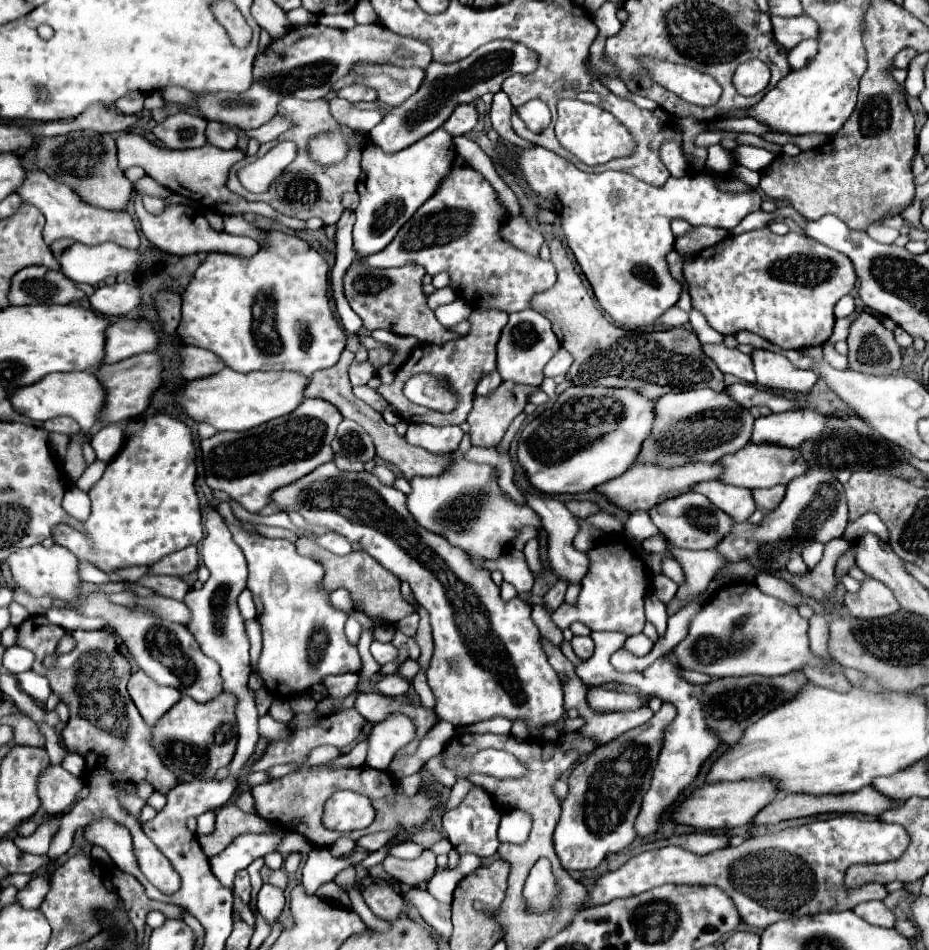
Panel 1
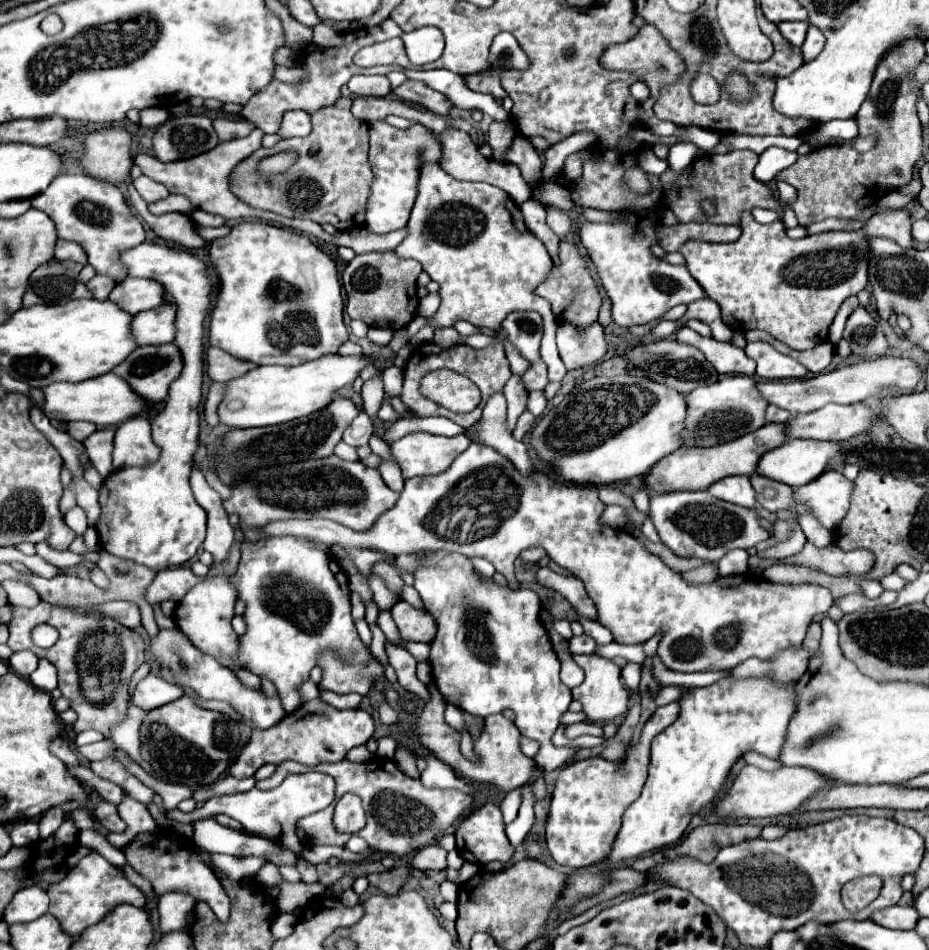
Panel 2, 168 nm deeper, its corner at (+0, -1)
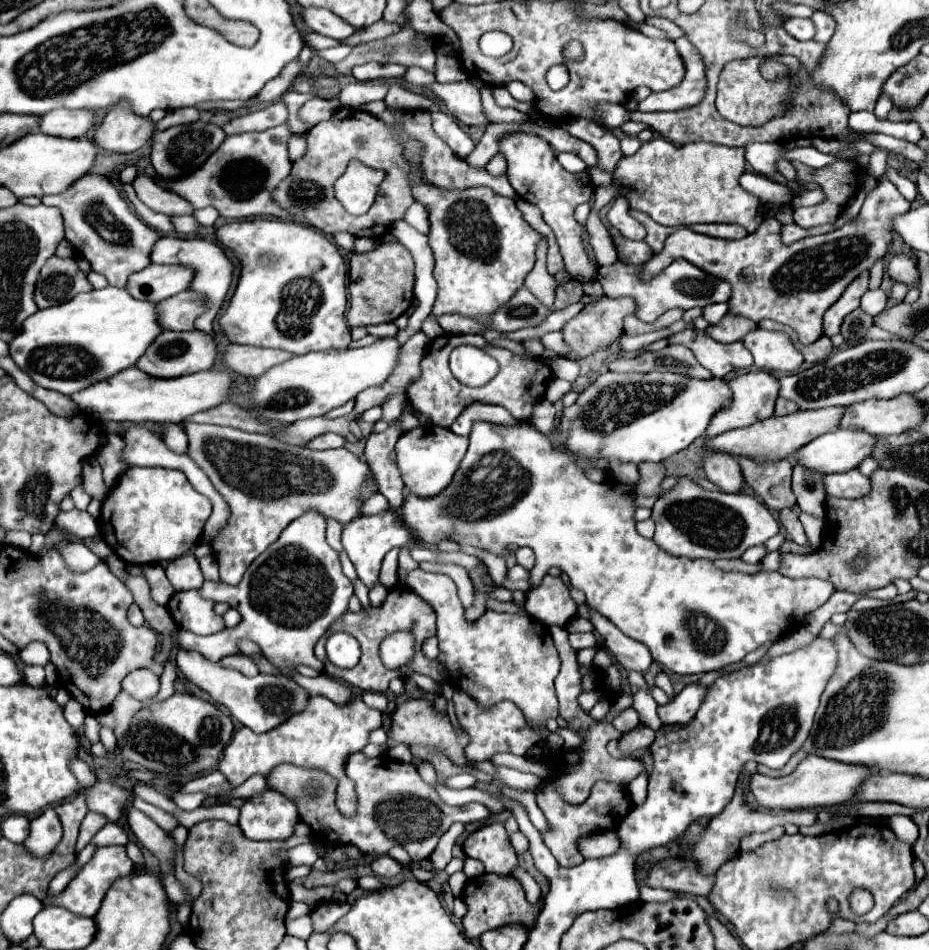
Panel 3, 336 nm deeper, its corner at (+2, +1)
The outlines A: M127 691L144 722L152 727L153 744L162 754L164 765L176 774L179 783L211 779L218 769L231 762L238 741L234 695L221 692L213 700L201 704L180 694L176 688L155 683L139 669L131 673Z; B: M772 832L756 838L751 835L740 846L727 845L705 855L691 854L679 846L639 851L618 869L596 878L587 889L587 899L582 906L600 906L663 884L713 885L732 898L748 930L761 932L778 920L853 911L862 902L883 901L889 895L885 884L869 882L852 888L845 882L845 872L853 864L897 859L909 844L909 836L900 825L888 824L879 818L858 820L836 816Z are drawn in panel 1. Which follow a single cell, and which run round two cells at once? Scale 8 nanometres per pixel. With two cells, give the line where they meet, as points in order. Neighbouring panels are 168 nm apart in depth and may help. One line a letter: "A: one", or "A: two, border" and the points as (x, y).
A: two, border (183, 695), (168, 711), (153, 727)
B: one

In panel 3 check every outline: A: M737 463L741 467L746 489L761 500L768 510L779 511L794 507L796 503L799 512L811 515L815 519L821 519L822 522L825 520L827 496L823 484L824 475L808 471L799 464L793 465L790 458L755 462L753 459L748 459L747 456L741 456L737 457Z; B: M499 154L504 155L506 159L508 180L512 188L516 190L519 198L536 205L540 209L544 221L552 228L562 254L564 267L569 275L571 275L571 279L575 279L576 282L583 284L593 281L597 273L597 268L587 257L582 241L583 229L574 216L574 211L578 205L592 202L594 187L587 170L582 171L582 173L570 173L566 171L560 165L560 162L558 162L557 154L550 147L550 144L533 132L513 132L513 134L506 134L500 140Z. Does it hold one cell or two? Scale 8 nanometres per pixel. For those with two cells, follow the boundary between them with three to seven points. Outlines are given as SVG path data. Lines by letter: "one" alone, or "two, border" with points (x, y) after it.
A: two, border (794, 465), (790, 478), (790, 489), (796, 502)
B: one

